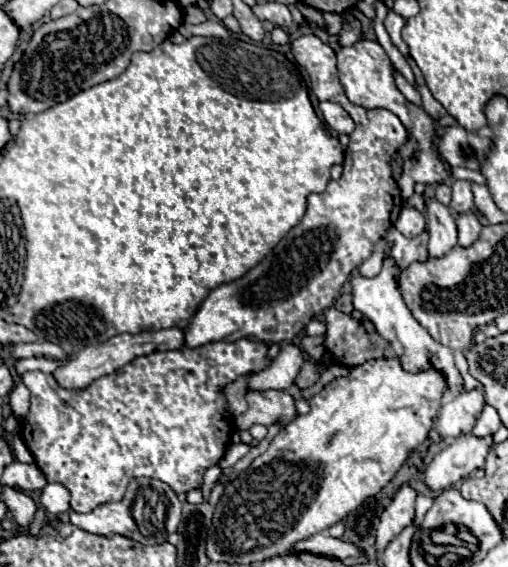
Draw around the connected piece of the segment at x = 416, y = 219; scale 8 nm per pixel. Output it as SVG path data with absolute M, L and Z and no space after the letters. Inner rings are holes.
M404 207L398 221L394 223L394 227L404 237L418 237L426 229L426 217L420 211L412 209L412 207Z

